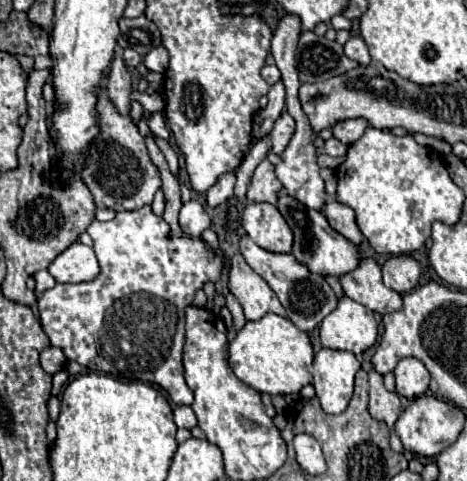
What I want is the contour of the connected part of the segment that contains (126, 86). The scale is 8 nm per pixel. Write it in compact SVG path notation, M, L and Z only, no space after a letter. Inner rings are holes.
M120 53L112 61L112 69L110 69L110 77L108 77L106 89L108 89L108 97L114 103L116 111L120 115L128 115L130 113L130 105L132 105L132 99L130 99L132 79L130 79L130 75L126 71L126 65L124 65Z

